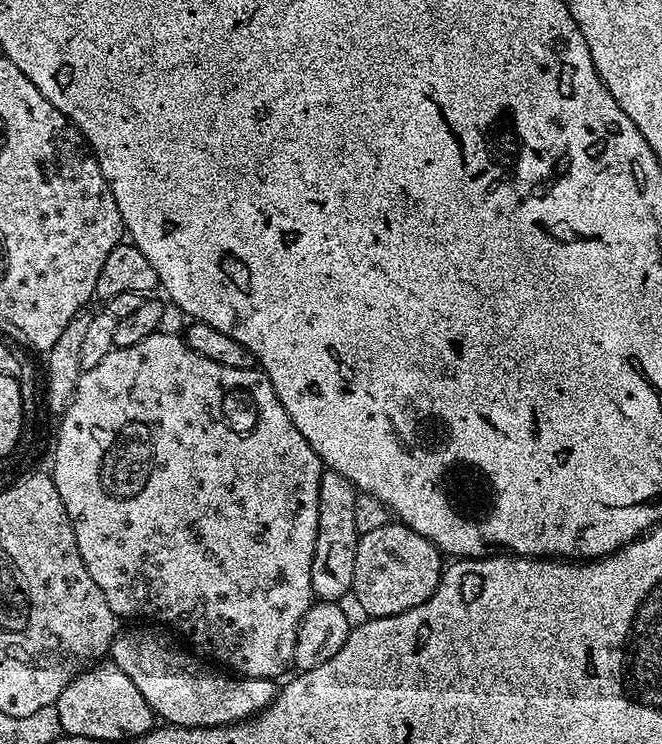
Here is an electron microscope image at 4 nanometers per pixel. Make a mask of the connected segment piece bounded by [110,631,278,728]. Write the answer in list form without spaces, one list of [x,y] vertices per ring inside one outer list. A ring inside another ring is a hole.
[[[121,631],[112,641],[110,660],[134,682],[134,686],[138,686],[153,713],[159,719],[161,716],[164,719],[161,721],[168,726],[214,728],[235,724],[255,716],[276,697],[278,688],[273,681],[237,678],[227,671],[217,670],[199,655],[188,652],[175,648],[166,637],[156,632]]]

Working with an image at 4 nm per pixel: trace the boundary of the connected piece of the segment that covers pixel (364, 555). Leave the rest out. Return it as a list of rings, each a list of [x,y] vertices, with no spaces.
[[[389,522],[370,534],[360,534],[358,554],[354,554],[354,582],[351,592],[358,598],[358,602],[362,602],[370,618],[402,614],[406,610],[414,610],[414,606],[422,606],[422,602],[426,602],[426,598],[434,594],[434,590],[440,585],[440,576],[445,567],[440,549],[434,547],[426,538],[422,538],[422,534],[399,522]]]

